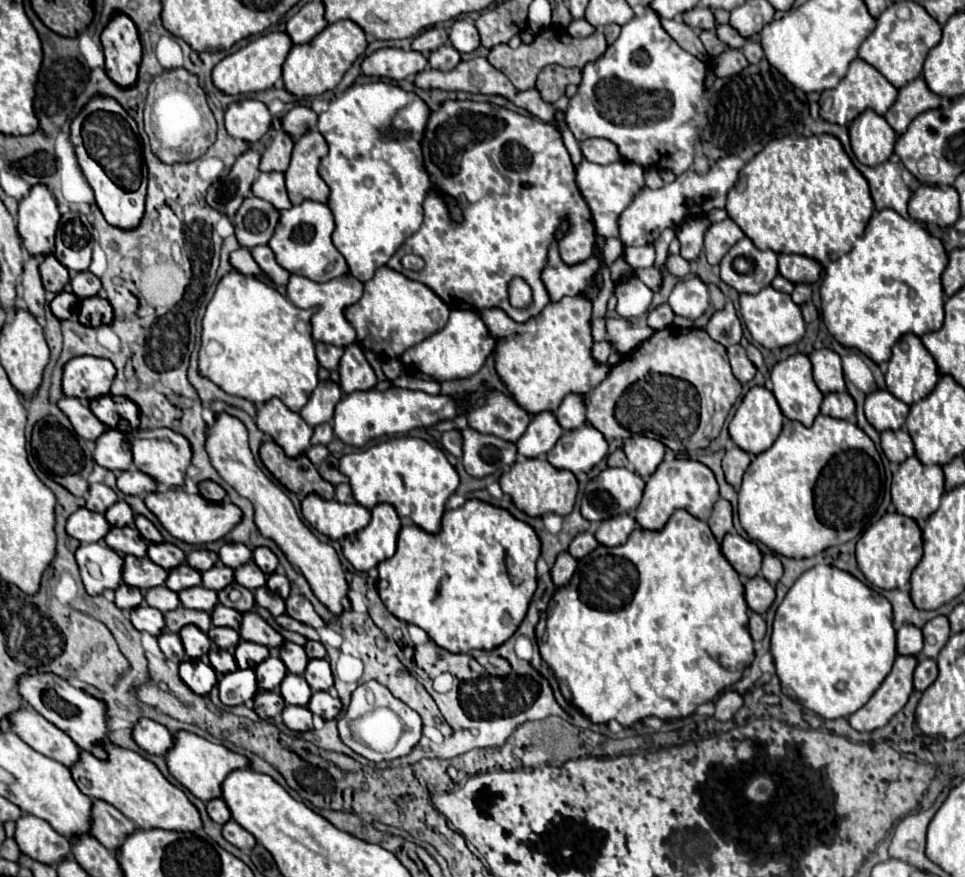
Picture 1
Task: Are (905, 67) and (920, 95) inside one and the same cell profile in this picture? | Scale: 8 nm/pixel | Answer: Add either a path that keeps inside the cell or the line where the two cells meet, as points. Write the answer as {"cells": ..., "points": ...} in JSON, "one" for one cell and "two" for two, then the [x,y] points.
{"cells":"two","points":[[898,89],[903,88],[903,86],[906,86],[907,84],[909,84],[909,82],[912,82],[913,80],[915,80],[915,78],[922,76]]}

